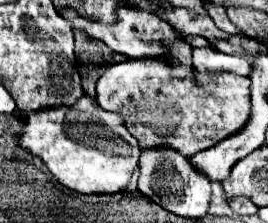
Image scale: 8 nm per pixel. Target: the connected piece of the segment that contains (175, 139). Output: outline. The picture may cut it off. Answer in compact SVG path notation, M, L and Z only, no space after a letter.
M125 59L101 73L95 103L105 111L123 115L123 125L143 151L169 147L191 157L239 133L247 125L251 115L249 83L249 77L235 73L209 75L195 69L187 79L179 81L171 77L171 69L163 61Z

